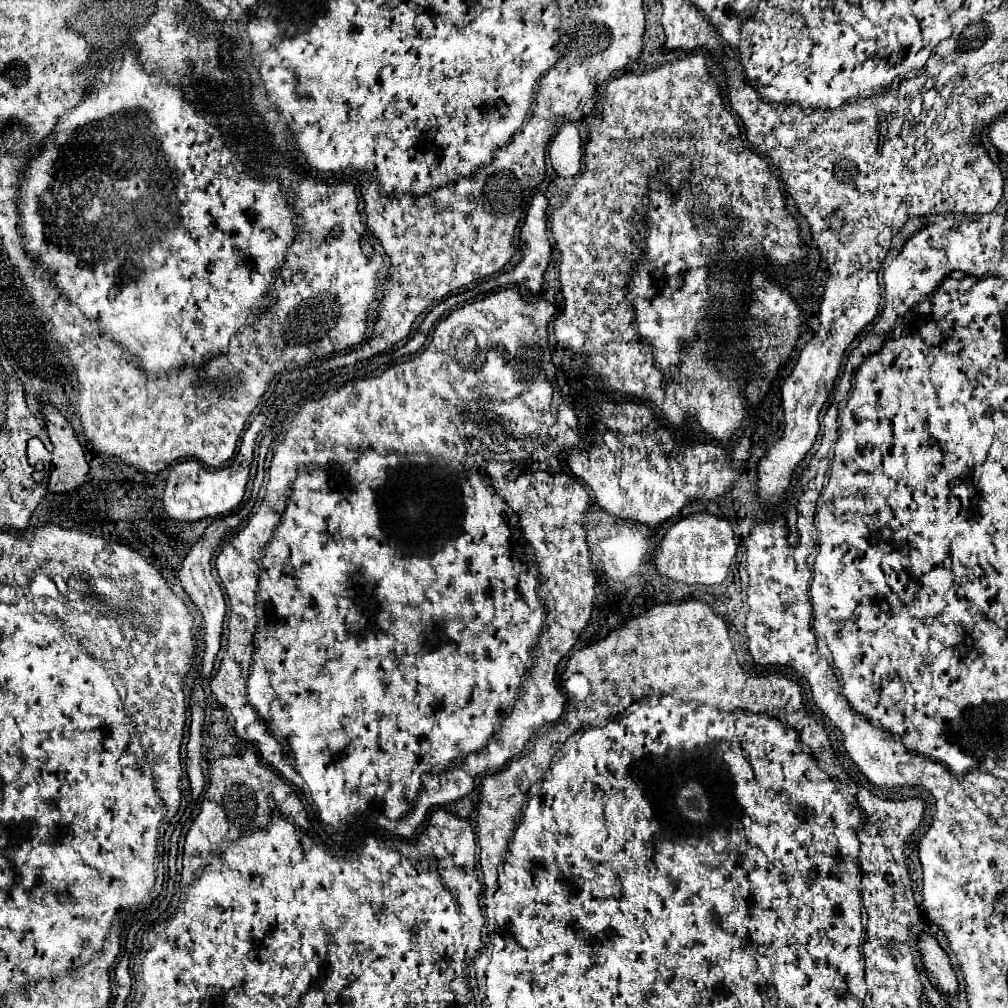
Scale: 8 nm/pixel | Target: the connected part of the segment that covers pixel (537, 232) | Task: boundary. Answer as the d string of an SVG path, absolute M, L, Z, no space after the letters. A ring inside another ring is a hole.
M534 194L524 226L522 226L522 262L516 264L510 272L498 278L498 284L516 284L532 292L538 292L542 286L542 274L550 262L550 242L548 242L548 200L542 194Z

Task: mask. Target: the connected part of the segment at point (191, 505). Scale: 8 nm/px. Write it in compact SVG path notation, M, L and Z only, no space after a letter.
M252 422L244 433L242 443L232 464L220 470L206 470L196 460L184 460L172 466L166 486L164 486L164 510L168 518L174 522L198 522L202 518L214 518L236 508L246 492L246 482L249 480L251 463L254 459L257 431L264 428L265 422Z

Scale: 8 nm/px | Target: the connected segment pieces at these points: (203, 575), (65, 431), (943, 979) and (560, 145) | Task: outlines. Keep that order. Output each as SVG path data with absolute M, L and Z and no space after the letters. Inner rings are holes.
M240 510L240 512L234 512L234 514L228 514L220 520L214 520L202 534L202 538L192 546L192 550L188 552L188 556L184 558L182 562L182 568L178 570L178 578L182 582L182 588L186 590L186 594L190 596L190 600L198 606L200 614L202 614L202 626L204 626L204 636L208 636L208 642L212 642L212 646L220 646L220 636L222 636L222 622L224 622L224 614L226 614L226 604L224 604L224 596L222 596L222 590L218 586L218 582L214 580L212 576L212 566L210 566L210 558L212 558L212 552L218 548L218 544L222 544L230 532L242 522L246 514Z
M44 406L42 412L44 412L50 442L54 446L52 450L54 468L50 474L48 490L54 494L66 494L70 490L76 490L78 486L84 486L90 480L88 476L90 466L84 460L84 450L76 440L70 422L52 406Z
M924 934L920 938L918 950L922 952L924 968L928 972L932 986L942 996L956 996L960 990L960 984L958 984L958 978L956 978L956 972L950 964L948 954L938 946L938 942L930 934Z
M572 124L559 128L550 142L548 154L553 168L560 176L564 178L577 176L582 169L582 142L577 128Z

